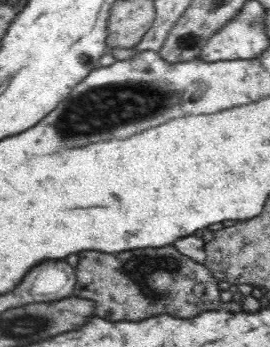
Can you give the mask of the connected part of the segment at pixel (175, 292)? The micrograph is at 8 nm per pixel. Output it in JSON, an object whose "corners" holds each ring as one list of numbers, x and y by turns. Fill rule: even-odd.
{"corners":[[171,245,117,255,85,251,79,255,75,275,72,295,93,300,97,315,109,321,147,319,163,313,191,319,203,311,217,311,221,307,219,295,222,290,211,270,179,253]]}

